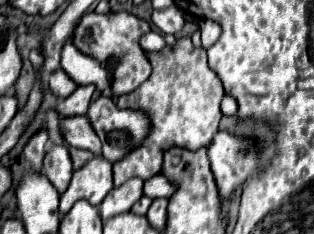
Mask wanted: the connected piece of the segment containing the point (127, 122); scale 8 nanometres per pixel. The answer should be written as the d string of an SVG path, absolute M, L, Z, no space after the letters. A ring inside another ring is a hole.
M106 96L96 98L86 116L102 140L102 156L110 162L126 156L140 140L144 140L144 132L148 132L148 116L144 116L144 112L124 112Z

